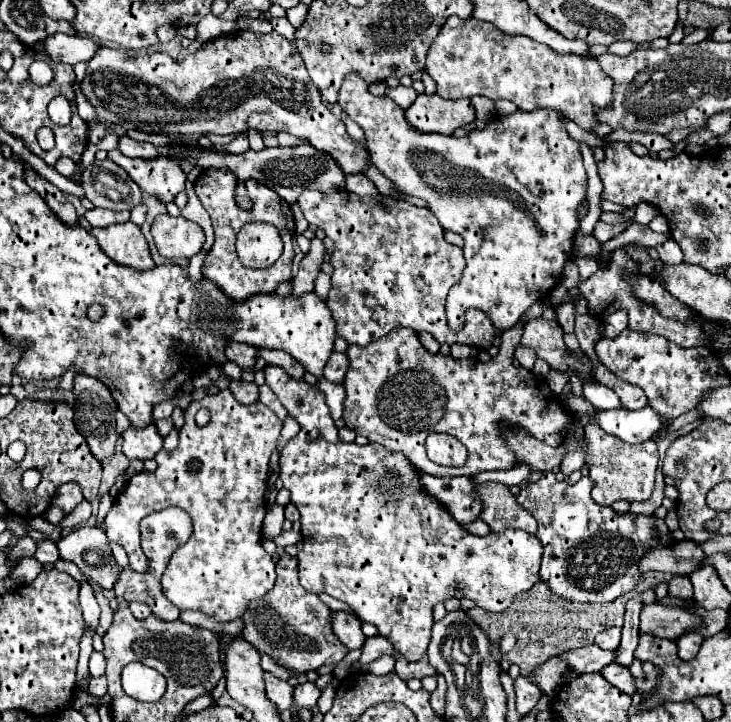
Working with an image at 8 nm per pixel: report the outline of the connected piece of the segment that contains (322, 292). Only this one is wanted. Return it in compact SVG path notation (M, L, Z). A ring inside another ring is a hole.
M320 273L320 277L316 279L316 287L314 287L314 293L322 299L322 301L326 301L326 297L328 297L328 291L330 291L330 277L326 275L326 273Z

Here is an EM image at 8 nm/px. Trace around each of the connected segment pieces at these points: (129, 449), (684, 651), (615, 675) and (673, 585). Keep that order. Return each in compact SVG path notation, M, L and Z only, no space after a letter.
M148 425L144 429L126 429L122 435L122 451L128 459L140 459L148 461L154 459L154 455L162 449L162 437L158 435L154 425Z
M686 633L686 635L682 635L682 637L676 641L680 659L684 659L684 661L694 659L696 653L698 653L698 649L700 649L700 645L702 645L702 641L704 641L704 637L700 637L698 633Z
M612 663L612 665L604 667L602 673L604 673L604 679L608 679L620 691L624 691L628 695L634 695L638 691L636 685L634 685L634 677L632 677L632 673L630 673L628 667L618 665L618 663Z
M684 575L672 577L668 593L678 597L678 599L692 599L692 583L690 583L690 579L684 577Z

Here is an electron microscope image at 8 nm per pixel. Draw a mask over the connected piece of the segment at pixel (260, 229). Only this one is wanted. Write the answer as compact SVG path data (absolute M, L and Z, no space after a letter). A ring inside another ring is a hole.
M264 222L247 223L237 234L236 251L240 261L252 269L274 265L280 257L278 229Z

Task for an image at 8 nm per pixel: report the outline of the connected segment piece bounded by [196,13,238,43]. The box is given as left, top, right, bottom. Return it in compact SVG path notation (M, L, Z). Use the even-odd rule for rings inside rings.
M209 13L196 25L196 29L198 32L197 40L200 43L204 43L208 39L214 39L220 35L232 33L234 29L238 29L238 23L236 21L222 20L212 13Z

